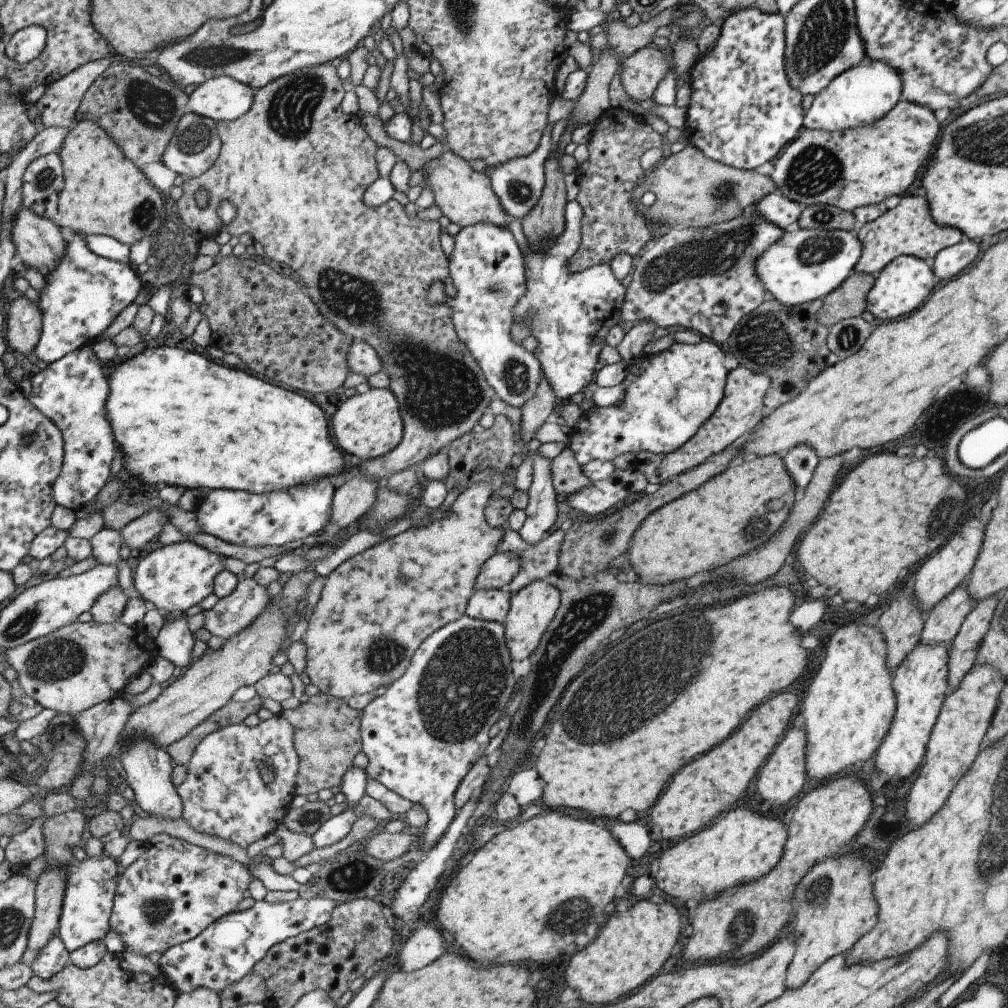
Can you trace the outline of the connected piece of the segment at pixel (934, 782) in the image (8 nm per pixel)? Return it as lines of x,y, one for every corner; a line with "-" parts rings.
974,664
959,681
959,684
952,691
947,691
941,703
935,724
929,733
926,751
922,758
922,763
918,768
917,777
912,782
912,786
906,789
905,792
904,798
907,800
905,816
907,816
909,822
913,822
913,824
919,826
919,824
923,824
927,818
931,818
931,816
941,808
941,804
945,802
947,794
949,794
951,788
955,786
955,782
967,772
973,759
977,756
979,749
982,748
984,744
985,733
987,732
995,707
997,706
999,693
1005,683
1006,680
1004,676
996,669
995,665

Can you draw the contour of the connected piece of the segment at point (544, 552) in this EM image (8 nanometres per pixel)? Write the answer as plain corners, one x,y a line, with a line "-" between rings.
565,526
547,533
535,544
527,544
516,531
503,527
503,538
497,544
497,552
513,552
519,556
518,573
508,582
509,590
516,592
532,582
543,581
555,572
558,550

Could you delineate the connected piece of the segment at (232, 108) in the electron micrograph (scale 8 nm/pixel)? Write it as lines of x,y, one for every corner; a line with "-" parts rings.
214,77
197,85
188,95
186,107
189,113
199,115
200,117
207,117
215,122
232,121
250,109
254,90
233,80
231,77

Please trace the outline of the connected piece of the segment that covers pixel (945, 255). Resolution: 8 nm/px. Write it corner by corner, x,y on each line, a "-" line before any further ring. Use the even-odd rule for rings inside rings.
967,238
957,244
941,249
933,258
930,269
937,280
955,278
969,266
977,256
978,245
971,244

